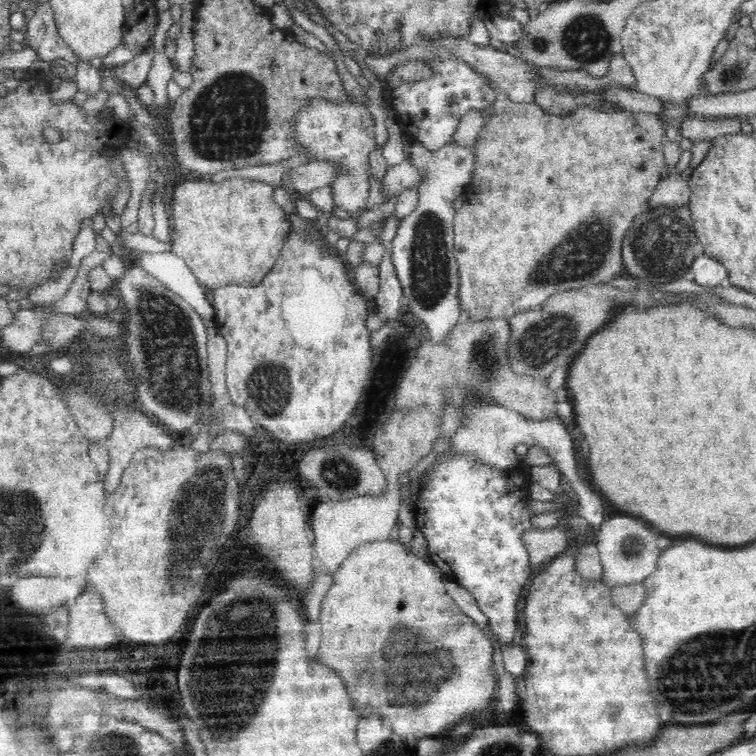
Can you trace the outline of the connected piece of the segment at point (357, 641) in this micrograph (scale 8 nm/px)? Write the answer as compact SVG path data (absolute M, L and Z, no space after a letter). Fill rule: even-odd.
M390 538L386 540L372 540L372 542L364 542L360 544L360 546L356 545L346 554L346 558L340 562L340 566L336 568L333 574L334 582L332 582L332 586L330 586L330 590L326 592L324 599L321 602L320 608L320 615L318 622L320 622L320 644L318 644L318 650L314 656L316 663L324 664L324 666L328 666L328 669L332 669L334 673L338 674L342 680L344 680L344 684L346 684L346 694L348 694L348 698L350 698L350 702L352 702L352 708L354 710L358 710L358 714L364 714L366 710L370 710L370 714L378 714L378 717L382 719L382 722L386 722L384 727L390 730L390 735L392 738L418 738L420 734L432 734L432 736L436 736L436 734L442 734L444 730L448 730L446 726L456 726L456 724L460 724L460 722L468 722L468 724L474 724L474 728L468 728L466 732L472 732L474 729L479 729L482 726L482 722L486 722L486 714L494 714L494 702L496 700L496 682L497 682L497 675L494 670L494 646L492 642L490 642L489 635L487 631L480 626L478 626L471 617L467 617L456 604L454 601L448 597L446 594L446 590L444 588L444 574L443 572L430 560L424 560L424 558L420 558L416 556L410 549L406 548L404 544L399 543L398 540L391 540Z

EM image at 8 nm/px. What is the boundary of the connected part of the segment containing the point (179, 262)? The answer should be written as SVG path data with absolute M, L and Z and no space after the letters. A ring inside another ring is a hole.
M133 251L129 258L178 294L202 319L204 318L203 322L207 327L216 327L216 310L208 300L205 288L198 282L197 276L184 258L172 251Z

